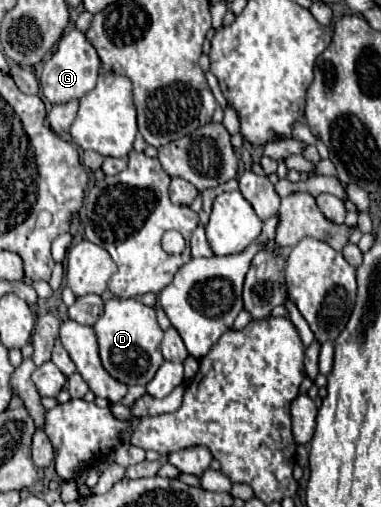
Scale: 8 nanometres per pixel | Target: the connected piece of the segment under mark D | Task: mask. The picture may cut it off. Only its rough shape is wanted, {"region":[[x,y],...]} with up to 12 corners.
{"region":[[109,299],[93,325],[105,371],[147,385],[163,363],[153,307]]}

